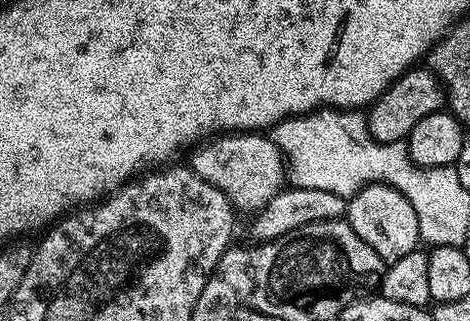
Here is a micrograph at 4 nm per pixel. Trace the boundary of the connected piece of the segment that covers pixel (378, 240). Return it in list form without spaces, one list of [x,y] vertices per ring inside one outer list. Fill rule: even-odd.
[[[367,184],[355,196],[349,197],[346,205],[346,223],[376,250],[376,254],[387,262],[404,258],[404,254],[412,254],[419,247],[422,235],[420,222],[416,222],[416,210],[412,210],[412,202],[387,184]]]

